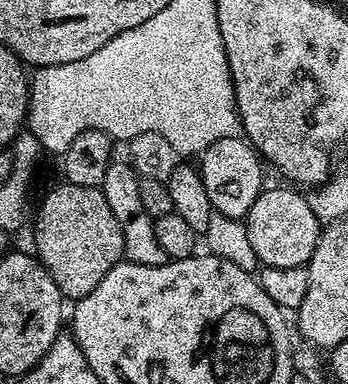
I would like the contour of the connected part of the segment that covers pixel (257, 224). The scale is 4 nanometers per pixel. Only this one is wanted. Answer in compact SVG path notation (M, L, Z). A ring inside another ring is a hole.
M264 188L257 195L253 207L249 207L245 218L245 232L256 259L269 267L306 266L317 247L321 232L319 216L313 211L310 200L302 197L300 190Z

